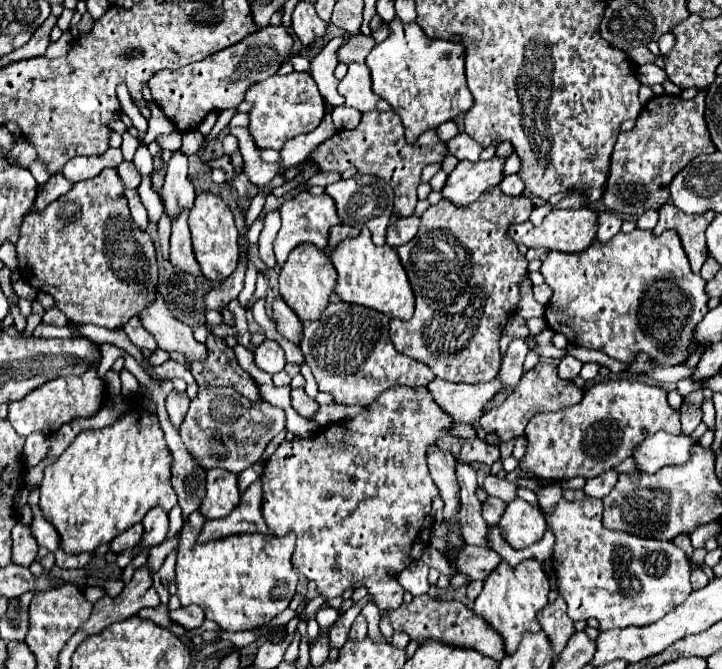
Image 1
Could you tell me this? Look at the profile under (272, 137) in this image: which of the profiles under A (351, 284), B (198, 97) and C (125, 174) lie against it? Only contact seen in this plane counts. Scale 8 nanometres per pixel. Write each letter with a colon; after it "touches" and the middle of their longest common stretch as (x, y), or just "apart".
A: apart
B: touches (257, 81)
C: apart

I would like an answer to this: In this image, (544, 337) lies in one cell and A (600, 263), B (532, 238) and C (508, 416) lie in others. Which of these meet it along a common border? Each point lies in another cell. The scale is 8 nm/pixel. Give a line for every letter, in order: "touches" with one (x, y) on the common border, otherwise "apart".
A: touches (550, 328)
B: apart
C: touches (549, 359)

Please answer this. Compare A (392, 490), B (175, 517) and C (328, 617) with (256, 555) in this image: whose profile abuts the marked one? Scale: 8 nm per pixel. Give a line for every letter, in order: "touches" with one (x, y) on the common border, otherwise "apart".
A: touches (293, 548)
B: touches (181, 526)
C: apart

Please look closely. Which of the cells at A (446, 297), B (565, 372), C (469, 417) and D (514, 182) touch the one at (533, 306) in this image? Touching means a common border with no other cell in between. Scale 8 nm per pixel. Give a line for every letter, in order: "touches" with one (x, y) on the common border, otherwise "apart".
A: touches (519, 294)
B: apart
C: apart
D: apart

